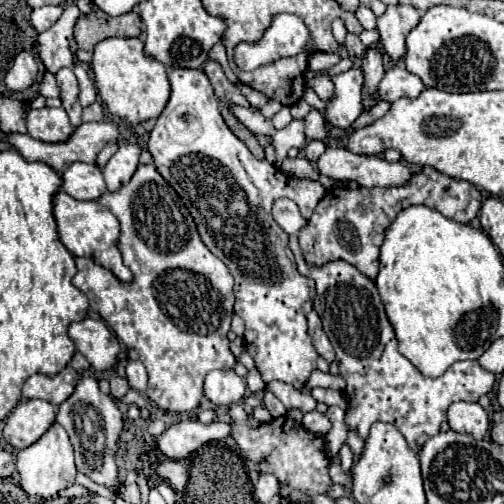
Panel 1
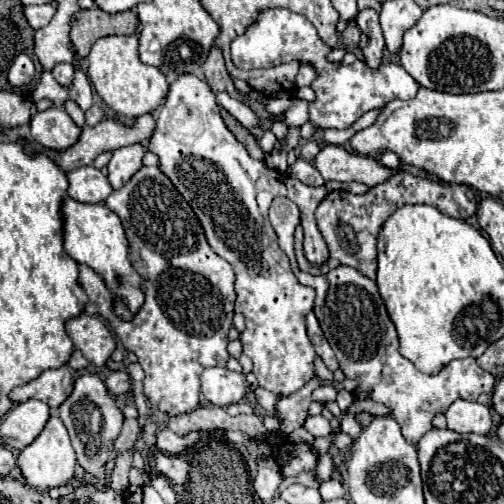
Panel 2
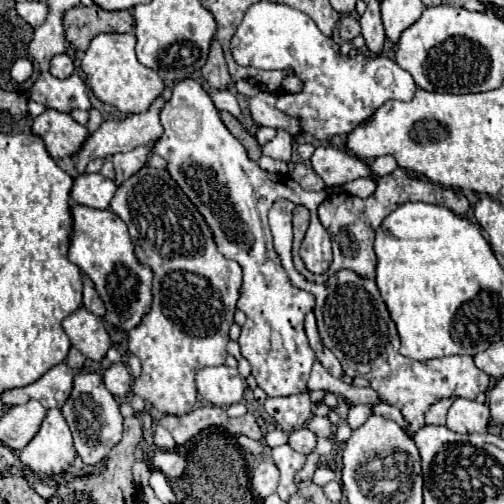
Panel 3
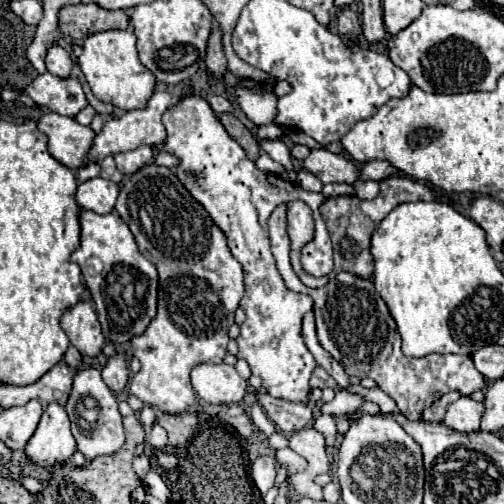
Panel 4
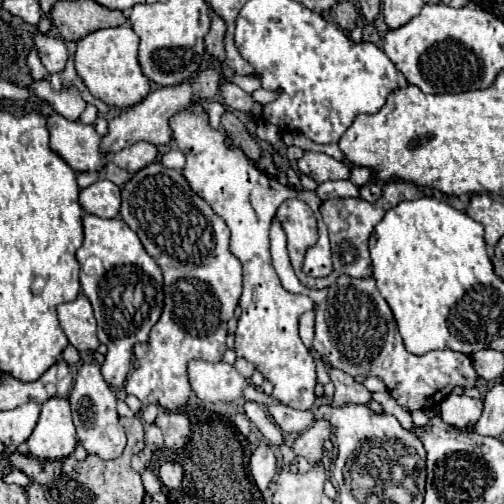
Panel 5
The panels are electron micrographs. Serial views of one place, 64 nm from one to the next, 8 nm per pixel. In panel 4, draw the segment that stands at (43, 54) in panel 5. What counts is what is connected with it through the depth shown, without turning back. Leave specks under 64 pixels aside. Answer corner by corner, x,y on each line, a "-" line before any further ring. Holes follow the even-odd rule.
52,46
46,56
46,68
50,74
54,74
58,78
66,78
72,68
70,54
62,46

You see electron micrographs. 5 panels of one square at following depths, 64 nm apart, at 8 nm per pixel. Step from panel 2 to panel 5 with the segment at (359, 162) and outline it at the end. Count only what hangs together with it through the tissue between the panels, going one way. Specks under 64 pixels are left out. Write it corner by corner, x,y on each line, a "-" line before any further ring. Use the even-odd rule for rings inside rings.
306,152
298,160
298,170
312,180
326,182
326,180
344,180
350,176
350,168
344,162
338,162
326,154
316,154
316,152

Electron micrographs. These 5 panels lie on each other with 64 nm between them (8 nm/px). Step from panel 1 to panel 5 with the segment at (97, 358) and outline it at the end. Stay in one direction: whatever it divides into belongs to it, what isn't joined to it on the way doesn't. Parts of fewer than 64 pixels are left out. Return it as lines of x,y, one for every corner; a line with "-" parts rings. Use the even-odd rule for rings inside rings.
78,294
78,298
72,302
60,304
58,318
64,334
76,350
94,352
98,348
100,342
96,338
96,318
84,294

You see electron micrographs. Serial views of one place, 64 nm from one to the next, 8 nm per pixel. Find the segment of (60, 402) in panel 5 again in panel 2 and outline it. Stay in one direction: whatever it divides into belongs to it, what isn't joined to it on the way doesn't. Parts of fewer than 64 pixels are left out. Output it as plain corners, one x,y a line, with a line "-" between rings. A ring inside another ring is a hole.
52,412
48,424
38,434
38,438
30,446
20,450
18,466
20,466
28,486
38,488
38,490
48,490
48,488
54,488
54,486
64,486
64,484
68,484
74,478
76,454
74,454
68,430
64,428
64,422
56,416
56,412

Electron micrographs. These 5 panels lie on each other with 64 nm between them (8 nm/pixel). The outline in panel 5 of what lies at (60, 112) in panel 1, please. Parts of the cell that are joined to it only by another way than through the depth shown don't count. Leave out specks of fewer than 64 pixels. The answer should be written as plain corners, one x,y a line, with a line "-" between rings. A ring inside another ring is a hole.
60,114
48,116
50,146
76,172
100,172
104,168
104,154
100,152
102,136
94,126
66,120

